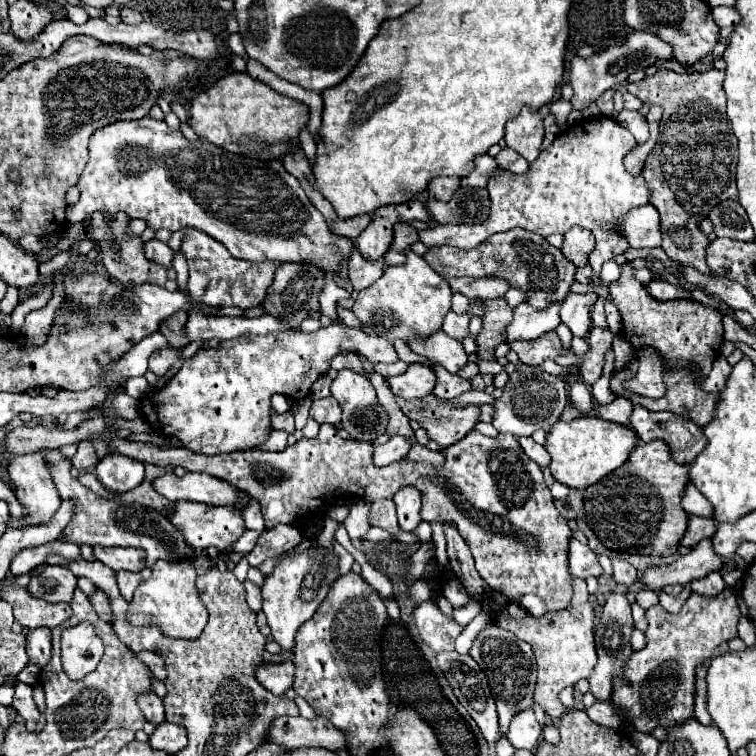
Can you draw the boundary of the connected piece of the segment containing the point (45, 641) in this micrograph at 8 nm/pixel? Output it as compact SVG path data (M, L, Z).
M38 627L34 631L28 631L26 635L26 651L34 665L44 667L50 661L52 645L50 645L50 629Z

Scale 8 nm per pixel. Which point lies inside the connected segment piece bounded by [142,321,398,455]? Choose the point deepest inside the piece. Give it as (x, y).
(219, 402)

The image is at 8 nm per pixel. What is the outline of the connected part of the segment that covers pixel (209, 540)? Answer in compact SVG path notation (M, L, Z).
M178 501L176 503L176 511L170 517L172 525L182 531L182 535L186 537L188 545L192 545L194 549L208 549L208 547L216 547L222 553L230 553L232 545L242 537L242 533L246 531L244 519L242 515L234 509L234 507L214 507L214 505L206 505L206 503L190 503L190 501Z

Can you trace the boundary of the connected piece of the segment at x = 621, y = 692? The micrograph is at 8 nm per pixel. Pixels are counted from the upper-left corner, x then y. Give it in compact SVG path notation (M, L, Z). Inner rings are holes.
M730 589L714 599L692 593L680 613L666 613L660 605L646 611L650 621L646 629L646 647L636 651L626 661L622 673L614 673L612 703L626 711L626 721L642 733L652 733L656 727L684 723L694 711L694 669L712 657L720 643L738 635L736 625L740 609Z

